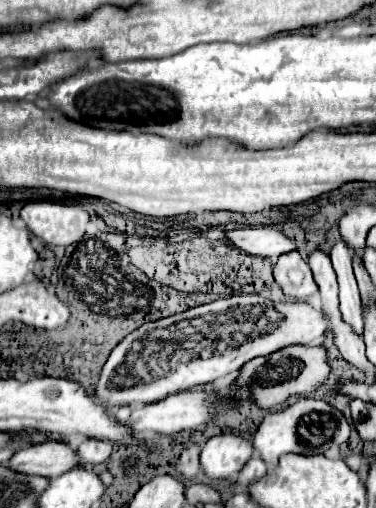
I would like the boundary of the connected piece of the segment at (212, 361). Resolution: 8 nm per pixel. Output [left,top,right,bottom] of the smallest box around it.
[95,294,329,412]

